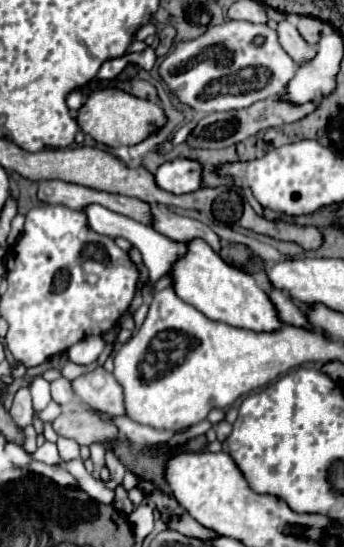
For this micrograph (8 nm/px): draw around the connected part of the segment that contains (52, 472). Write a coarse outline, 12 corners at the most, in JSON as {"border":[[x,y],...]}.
{"border":[[31,462],[39,472],[63,488],[77,488],[75,476],[61,466]]}

